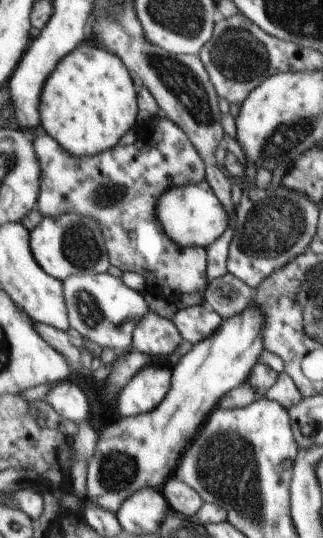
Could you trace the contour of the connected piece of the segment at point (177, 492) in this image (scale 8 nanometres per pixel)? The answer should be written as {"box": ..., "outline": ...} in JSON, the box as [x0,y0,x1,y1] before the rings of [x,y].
{"box":[162,478,204,519],"outline":[[[173,478],[165,482],[162,495],[170,509],[189,519],[195,519],[199,508],[204,504],[201,496],[193,488]]]}

